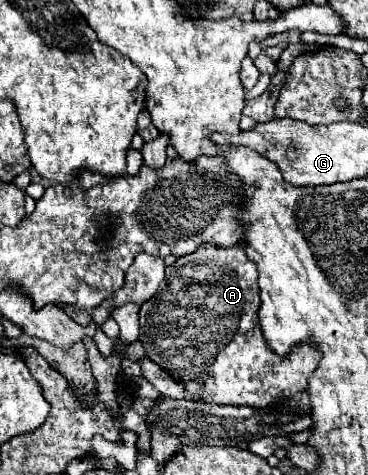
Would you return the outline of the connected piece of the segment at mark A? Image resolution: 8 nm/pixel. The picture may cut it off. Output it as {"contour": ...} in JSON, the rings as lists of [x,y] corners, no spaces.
{"contour":[[[207,244],[179,258],[153,298],[141,306],[139,340],[147,358],[201,402],[267,408],[275,400],[303,392],[321,354],[315,348],[297,348],[289,360],[273,356],[265,344],[257,312],[257,268],[245,256],[245,246],[215,248]]]}

